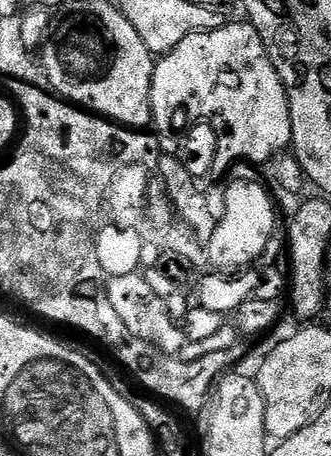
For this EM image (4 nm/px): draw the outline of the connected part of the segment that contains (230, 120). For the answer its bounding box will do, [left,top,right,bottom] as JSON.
[151,23,291,171]

